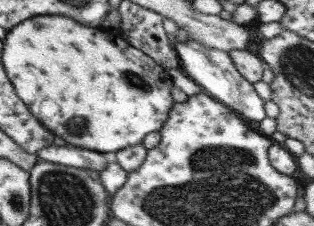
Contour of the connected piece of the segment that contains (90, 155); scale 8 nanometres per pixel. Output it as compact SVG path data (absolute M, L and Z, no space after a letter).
M48 146L38 150L36 156L38 160L52 164L100 171L106 168L107 162L115 158L115 153L92 152L92 150L66 148L66 146Z

